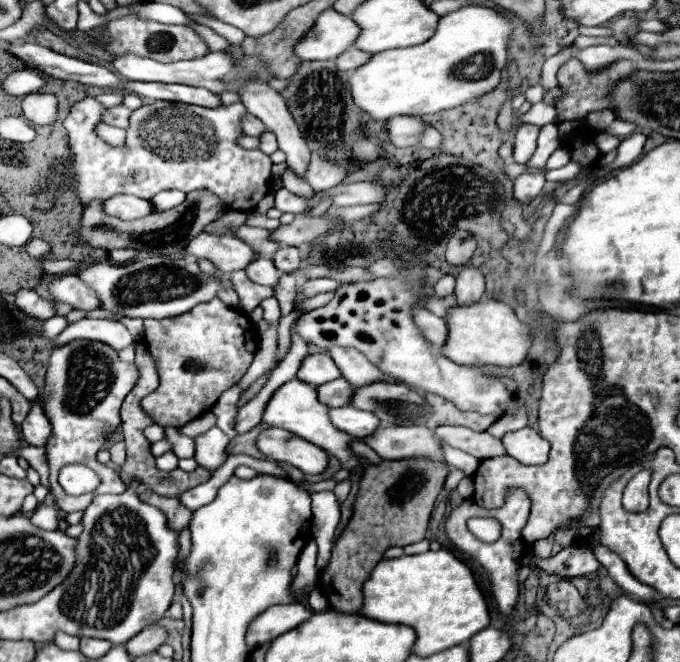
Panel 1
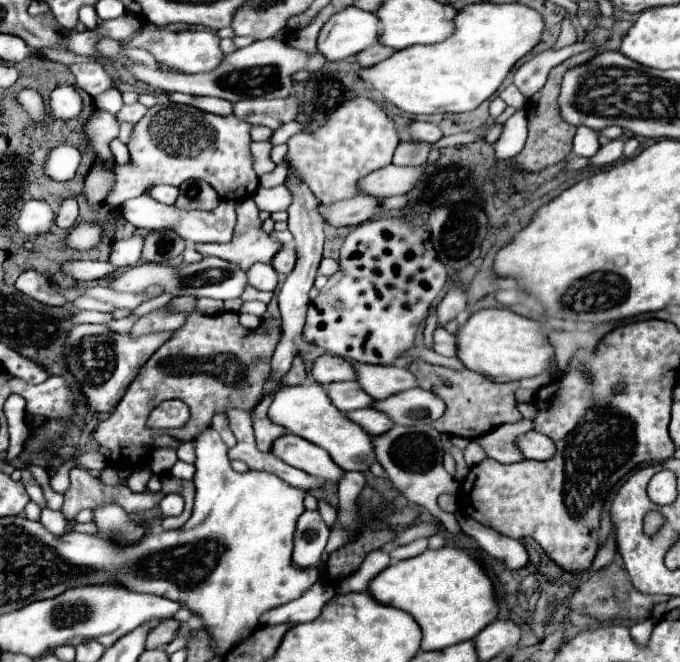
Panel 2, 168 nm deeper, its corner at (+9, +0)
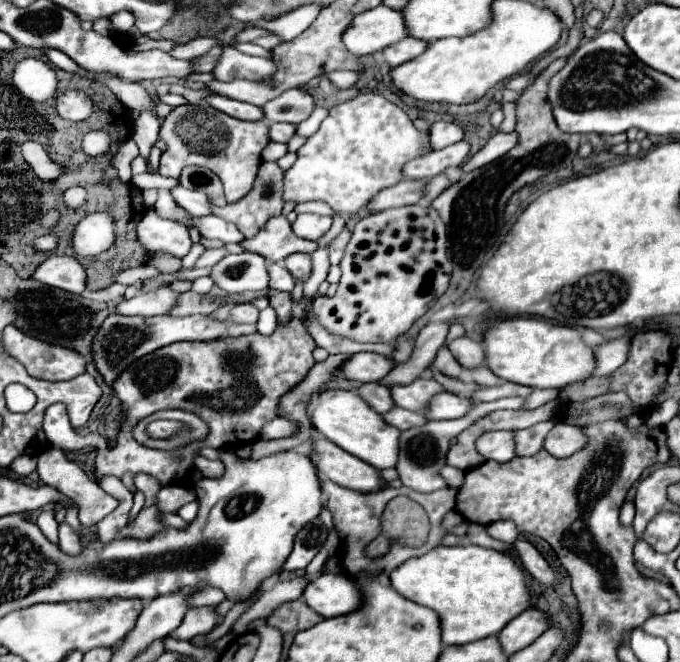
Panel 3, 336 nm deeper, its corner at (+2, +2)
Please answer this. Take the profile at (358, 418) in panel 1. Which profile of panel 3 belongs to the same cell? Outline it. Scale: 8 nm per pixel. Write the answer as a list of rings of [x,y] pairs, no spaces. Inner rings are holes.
[[[394,406],[386,414],[382,414],[382,418],[384,418],[386,424],[390,424],[390,426],[394,426],[398,430],[408,430],[410,426],[422,426],[422,422],[426,422],[422,414],[410,412],[410,410],[398,408],[398,406]]]

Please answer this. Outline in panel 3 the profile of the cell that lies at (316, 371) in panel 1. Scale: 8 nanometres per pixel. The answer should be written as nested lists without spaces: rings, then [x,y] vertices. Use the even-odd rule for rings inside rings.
[[[358,352],[352,354],[346,362],[342,362],[338,374],[350,382],[378,382],[392,370],[392,360],[374,354],[374,352]]]

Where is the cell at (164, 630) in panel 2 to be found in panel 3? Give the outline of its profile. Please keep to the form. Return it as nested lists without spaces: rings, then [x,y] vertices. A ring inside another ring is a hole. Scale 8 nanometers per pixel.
[[[212,606],[198,608],[198,610],[188,610],[182,624],[170,632],[170,638],[176,640],[192,640],[198,634],[210,632],[218,622],[218,616]]]

